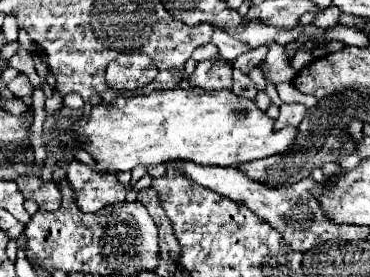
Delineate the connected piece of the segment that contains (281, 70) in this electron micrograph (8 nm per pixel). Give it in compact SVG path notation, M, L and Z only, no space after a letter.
M269 45L269 53L265 57L265 61L261 65L257 65L257 69L263 73L263 77L271 83L283 83L283 81L291 81L295 71L289 67L289 59L285 55L285 49L281 49L281 45Z

